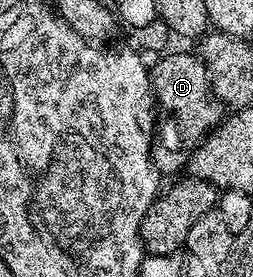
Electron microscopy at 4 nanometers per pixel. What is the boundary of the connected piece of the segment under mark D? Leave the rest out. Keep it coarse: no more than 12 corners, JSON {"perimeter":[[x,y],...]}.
{"perimeter":[[198,54],[150,68],[157,104],[151,159],[178,176],[223,122]]}

